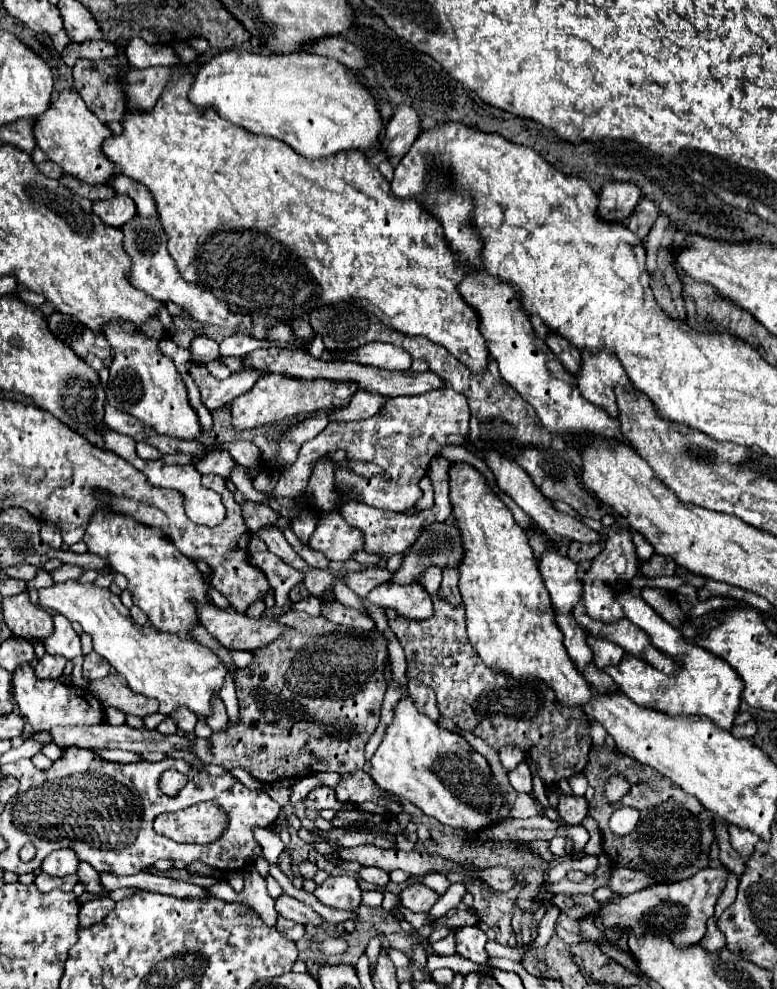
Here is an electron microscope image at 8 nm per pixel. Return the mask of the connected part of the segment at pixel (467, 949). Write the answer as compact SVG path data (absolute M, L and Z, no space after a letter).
M460 927L454 931L456 943L458 943L458 953L478 965L488 965L490 957L484 949L486 935L478 927Z

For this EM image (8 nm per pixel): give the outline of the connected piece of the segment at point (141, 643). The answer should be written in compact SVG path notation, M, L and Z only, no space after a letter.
M78 579L54 583L48 589L38 589L38 599L40 607L58 611L70 621L78 621L92 637L94 651L126 677L132 691L158 699L158 713L170 715L180 705L188 707L198 717L212 713L210 699L220 691L228 669L208 647L194 639L158 631L152 625L134 623L120 597L110 593L108 587L96 587L94 583L80 583Z

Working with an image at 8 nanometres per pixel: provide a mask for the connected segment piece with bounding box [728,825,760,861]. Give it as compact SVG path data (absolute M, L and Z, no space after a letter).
M728 825L728 833L730 833L730 845L740 853L740 857L744 861L748 861L754 851L754 845L760 837L756 837L752 831L748 831L744 827L736 827L736 825Z

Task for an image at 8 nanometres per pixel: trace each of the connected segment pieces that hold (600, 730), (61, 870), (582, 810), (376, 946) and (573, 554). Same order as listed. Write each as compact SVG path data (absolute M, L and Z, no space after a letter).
M592 720L590 724L590 737L594 739L594 745L602 746L607 737L606 730L598 722Z
M72 849L52 851L42 863L42 871L56 875L56 877L64 877L68 873L74 873L76 867L78 867L78 857Z
M560 795L558 813L566 823L578 825L578 823L582 823L582 819L588 813L588 801L578 795Z
M374 937L371 939L371 943L368 944L367 948L365 949L365 954L367 955L370 966L373 967L378 959L378 955L381 949L381 941L380 938Z
M572 541L570 547L568 547L568 551L566 551L566 557L572 559L572 561L576 561L576 563L580 563L584 559L594 559L602 551L602 547L604 547L604 543L588 545L588 543L576 543L576 541Z

